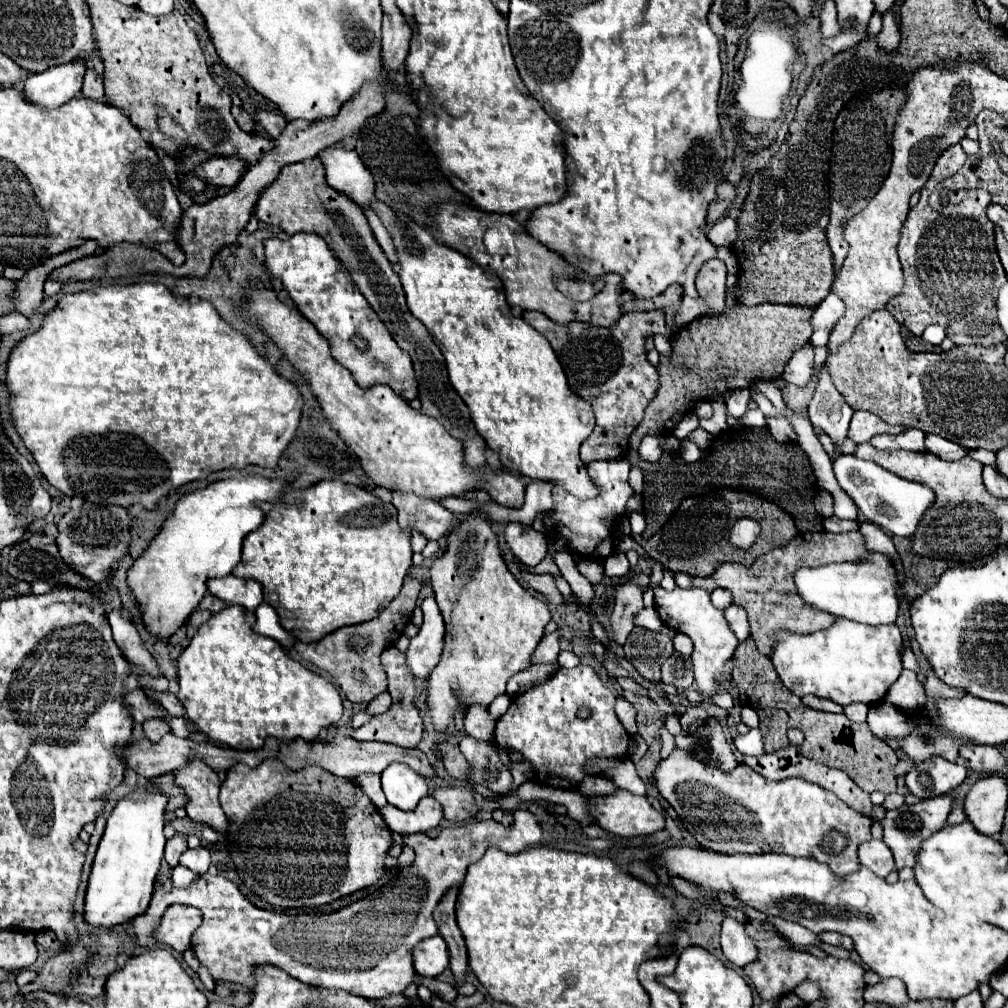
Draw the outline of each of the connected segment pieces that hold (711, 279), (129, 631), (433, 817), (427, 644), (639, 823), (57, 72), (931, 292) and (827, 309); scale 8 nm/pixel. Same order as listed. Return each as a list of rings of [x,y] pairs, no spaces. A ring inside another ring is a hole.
[[[712,258],[702,264],[696,274],[696,290],[708,306],[708,316],[724,314],[726,306],[726,266],[722,260]]]
[[[112,610],[108,614],[108,622],[112,626],[112,636],[114,636],[114,642],[118,644],[118,648],[122,650],[124,658],[134,666],[138,668],[140,672],[148,674],[148,676],[160,676],[160,668],[156,664],[156,660],[152,658],[152,654],[146,650],[144,642],[140,640],[140,634],[138,630],[134,628],[132,622],[124,620],[120,616],[118,610]]]
[[[426,796],[420,800],[416,810],[404,812],[392,806],[380,808],[380,814],[384,816],[384,822],[392,828],[392,832],[398,832],[402,836],[408,834],[426,834],[438,826],[438,822],[443,818],[442,806],[434,796]]]
[[[434,596],[422,602],[422,612],[424,612],[424,624],[420,632],[414,638],[410,638],[410,644],[406,650],[406,664],[414,678],[426,682],[428,674],[440,660],[444,622]]]
[[[616,790],[616,794],[610,794],[610,796],[590,798],[590,804],[594,806],[592,816],[596,824],[616,836],[636,838],[636,836],[650,836],[658,830],[664,830],[664,816],[644,796],[636,796],[626,790]]]
[[[76,58],[68,64],[52,66],[40,74],[32,74],[24,84],[24,96],[44,108],[58,108],[80,92],[84,72],[84,58]]]
[[[960,144],[942,152],[930,180],[920,192],[920,202],[910,210],[898,244],[904,288],[886,308],[916,336],[920,336],[926,326],[940,324],[956,346],[1004,344],[1004,334],[996,320],[996,296],[1006,284],[1006,274],[994,244],[994,224],[986,216],[990,196],[984,190],[958,192],[954,194],[954,202],[942,212],[928,206],[934,184],[958,172],[964,160],[966,154]]]
[[[830,292],[818,306],[816,312],[812,316],[812,324],[814,324],[814,334],[810,338],[810,344],[814,348],[820,346],[828,346],[828,336],[836,324],[836,320],[844,314],[844,302],[840,300],[840,296],[836,296],[834,292]]]

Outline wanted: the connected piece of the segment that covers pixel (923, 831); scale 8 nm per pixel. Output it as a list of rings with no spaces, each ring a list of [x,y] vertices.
[[[942,796],[942,798],[922,800],[914,806],[904,804],[902,808],[886,812],[886,816],[880,820],[882,828],[884,828],[884,842],[892,850],[898,870],[904,868],[904,866],[914,866],[916,864],[922,842],[946,824],[946,816],[948,816],[950,808],[952,808],[952,796]]]

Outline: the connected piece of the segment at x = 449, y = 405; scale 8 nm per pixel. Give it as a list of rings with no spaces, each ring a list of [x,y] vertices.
[[[320,156],[282,166],[282,170],[278,172],[278,178],[272,184],[268,184],[264,192],[260,194],[254,206],[254,214],[262,222],[280,226],[286,234],[310,232],[326,240],[326,244],[334,250],[334,254],[340,258],[344,268],[350,272],[358,290],[370,302],[374,312],[380,316],[380,320],[386,324],[396,344],[412,356],[416,380],[418,380],[418,398],[422,400],[422,412],[426,416],[436,418],[452,436],[464,442],[464,456],[466,456],[468,466],[472,468],[484,466],[486,464],[486,458],[484,458],[486,442],[476,432],[474,424],[470,422],[466,404],[462,402],[462,398],[456,394],[456,390],[448,382],[446,364],[444,364],[444,356],[440,348],[436,346],[436,342],[432,340],[424,324],[420,324],[420,320],[416,320],[408,312],[404,290],[400,288],[400,278],[396,276],[394,268],[390,266],[388,258],[378,246],[360,206],[352,202],[344,192],[328,186],[324,164]]]

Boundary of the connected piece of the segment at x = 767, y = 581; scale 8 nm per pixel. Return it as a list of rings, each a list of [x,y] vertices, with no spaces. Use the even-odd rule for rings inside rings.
[[[816,532],[816,534],[798,534],[794,540],[790,540],[782,548],[774,548],[762,556],[756,558],[756,562],[746,568],[742,564],[724,564],[720,566],[712,578],[720,588],[726,588],[732,592],[732,602],[746,610],[748,622],[750,622],[750,636],[754,638],[758,650],[762,654],[770,654],[774,630],[776,628],[788,628],[790,632],[804,634],[804,632],[816,632],[828,628],[828,614],[820,612],[808,604],[804,604],[796,592],[792,574],[796,568],[802,566],[824,566],[832,562],[860,562],[864,556],[868,556],[870,550],[866,548],[864,536],[856,532],[844,532],[844,534],[832,534],[832,532]]]

